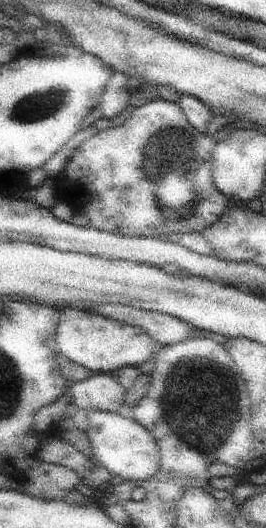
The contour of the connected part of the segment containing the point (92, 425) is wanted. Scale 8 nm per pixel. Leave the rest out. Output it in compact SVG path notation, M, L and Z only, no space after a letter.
M94 410L87 413L86 435L93 447L94 460L106 467L114 477L146 481L160 467L161 453L152 437L134 418L125 418L118 412Z

